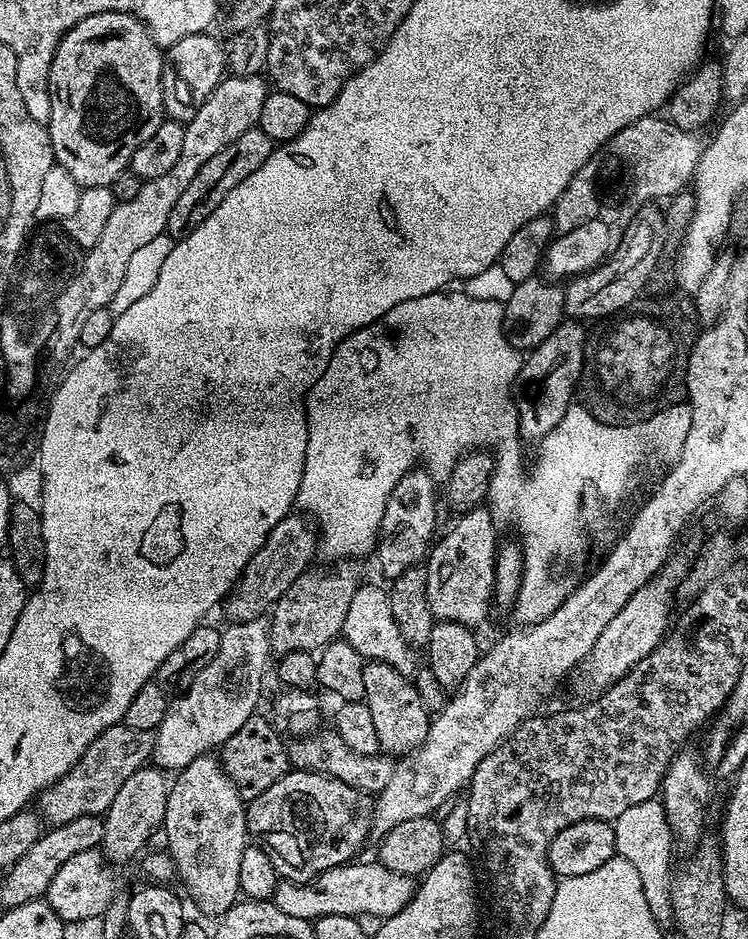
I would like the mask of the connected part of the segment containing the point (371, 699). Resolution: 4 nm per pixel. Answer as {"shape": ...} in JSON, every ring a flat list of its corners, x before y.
{"shape":[[368,660,362,679,366,681,366,707,370,710,370,719,374,721,380,752,400,758,419,748,428,733,430,714,426,706,422,706,422,698,418,698,415,683,394,665,382,660]]}

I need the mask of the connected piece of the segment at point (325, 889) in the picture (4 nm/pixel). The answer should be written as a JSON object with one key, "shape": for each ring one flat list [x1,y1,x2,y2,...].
{"shape":[[379,862,356,863,340,864,337,868,326,870,320,876,303,882,281,879,270,897,271,903,276,904,282,914,290,914,290,918,302,918,309,922,326,914,354,917,378,914,381,918,387,918,398,914,398,910,408,905,414,891,413,877,394,874,394,870,386,870,386,866]]}

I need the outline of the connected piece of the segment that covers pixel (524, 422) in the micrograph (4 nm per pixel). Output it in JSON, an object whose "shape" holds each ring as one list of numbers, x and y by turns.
{"shape":[[565,319,544,342,523,357,518,377,518,411,520,434,525,441,543,441,544,436,562,422,562,414,574,403,575,383,585,375,583,327,579,319]]}

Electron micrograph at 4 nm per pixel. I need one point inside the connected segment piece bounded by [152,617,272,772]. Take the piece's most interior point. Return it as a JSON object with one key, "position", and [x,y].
{"position":[224,694]}

